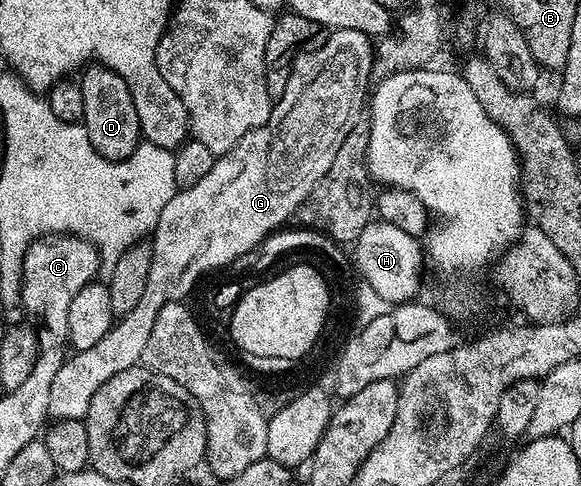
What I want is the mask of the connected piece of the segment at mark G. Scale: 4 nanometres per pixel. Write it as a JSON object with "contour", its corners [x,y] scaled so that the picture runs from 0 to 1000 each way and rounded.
{"contour":[[[580,60],[565,66],[563,84],[554,97],[534,103],[523,117],[528,119],[516,134],[503,138],[487,175],[487,193],[482,200],[478,193],[456,255],[423,274],[394,313],[382,317],[367,335],[353,368],[332,377],[332,385],[324,389],[308,389],[298,409],[284,418],[284,434],[277,434],[277,451],[270,451],[265,481],[258,490],[263,541],[256,549],[256,582],[250,601],[243,615],[236,615],[236,632],[229,632],[222,648],[203,654],[174,706],[160,706],[160,714],[124,724],[110,743],[84,805],[81,854],[88,866],[143,866],[167,796],[174,796],[174,788],[188,788],[188,780],[194,780],[194,772],[203,772],[207,763],[244,745],[250,706],[256,706],[256,681],[263,656],[270,656],[270,640],[277,640],[291,619],[313,621],[315,609],[341,582],[348,562],[377,553],[382,545],[398,549],[411,527],[451,502],[461,481],[492,465],[492,455],[513,440],[515,422],[532,393],[539,393],[559,352],[573,344],[573,327],[580,327],[587,292],[611,257],[620,255],[623,241],[618,239],[623,233],[627,239],[635,208],[635,185],[642,175],[639,132],[649,126],[642,84],[621,64]]]}

